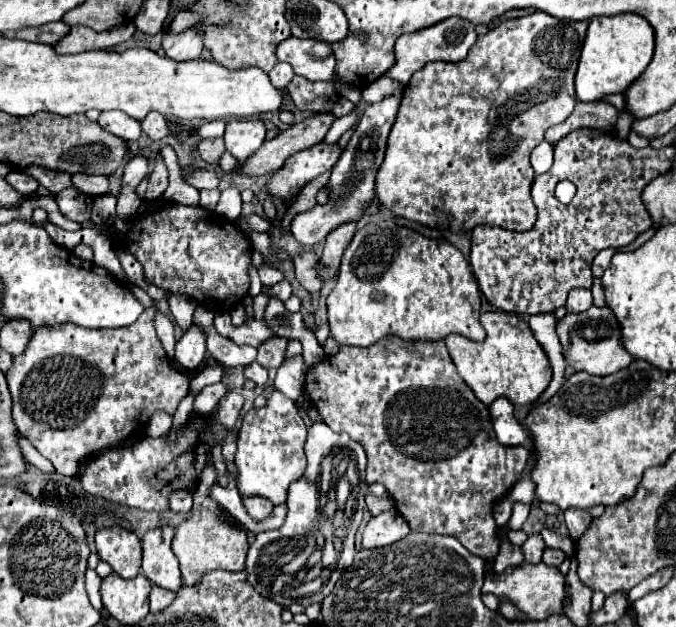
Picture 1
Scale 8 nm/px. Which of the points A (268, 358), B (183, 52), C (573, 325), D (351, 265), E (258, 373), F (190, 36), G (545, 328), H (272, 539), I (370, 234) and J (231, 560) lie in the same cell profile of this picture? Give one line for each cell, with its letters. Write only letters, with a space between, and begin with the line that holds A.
A
B F
C
D I
E
G
H
J

